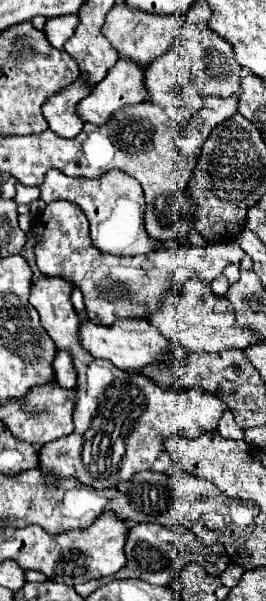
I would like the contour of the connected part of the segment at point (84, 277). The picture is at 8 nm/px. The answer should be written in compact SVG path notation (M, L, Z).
M50 202L46 206L46 210L40 216L34 218L32 228L38 230L38 234L40 234L40 242L34 248L38 268L44 274L50 274L50 276L64 276L76 288L80 288L80 292L84 294L88 320L92 320L92 322L96 322L100 326L112 326L120 318L142 318L144 320L150 314L154 314L154 310L158 310L158 306L164 304L162 300L166 298L166 294L170 290L174 290L178 294L178 290L182 290L184 282L194 278L194 276L198 276L202 282L212 282L214 278L222 276L222 270L230 262L240 262L242 256L244 256L244 252L238 250L236 242L212 242L206 248L192 248L192 246L160 248L156 252L142 254L142 256L106 254L106 252L100 252L98 248L94 248L94 244L90 242L86 216L72 202Z

